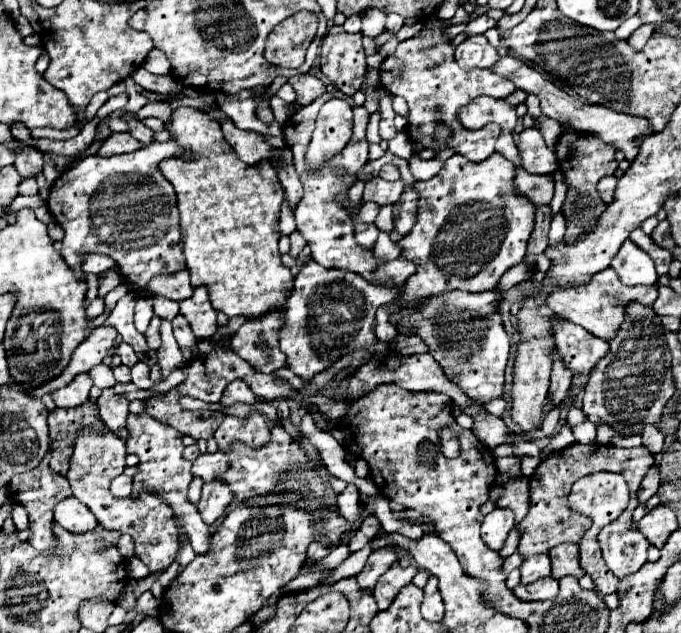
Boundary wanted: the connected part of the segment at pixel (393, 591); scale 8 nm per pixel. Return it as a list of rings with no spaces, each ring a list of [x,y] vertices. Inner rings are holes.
[[[392,567],[392,569],[388,569],[388,571],[378,579],[378,583],[376,583],[374,591],[372,591],[372,595],[374,595],[376,603],[378,603],[378,609],[380,609],[380,611],[386,611],[386,609],[392,605],[394,597],[398,595],[398,591],[400,591],[406,583],[408,583],[408,569],[402,569],[402,567]]]

